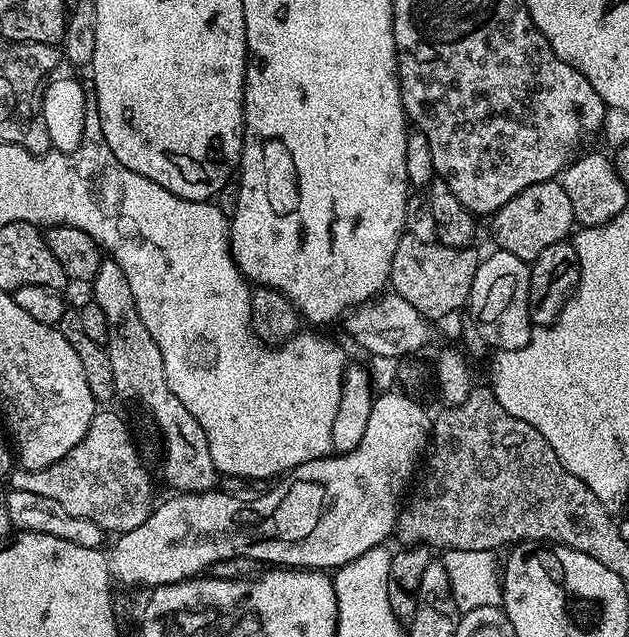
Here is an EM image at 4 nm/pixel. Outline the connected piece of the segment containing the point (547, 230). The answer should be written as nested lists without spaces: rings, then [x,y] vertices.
[[[558,180],[532,184],[532,188],[524,188],[524,192],[512,196],[512,200],[508,200],[508,204],[504,204],[504,208],[500,208],[497,214],[493,215],[492,222],[494,238],[498,241],[497,249],[512,252],[512,256],[520,256],[520,260],[528,264],[534,262],[536,256],[544,252],[544,248],[567,241],[568,235],[576,226],[572,200]]]

